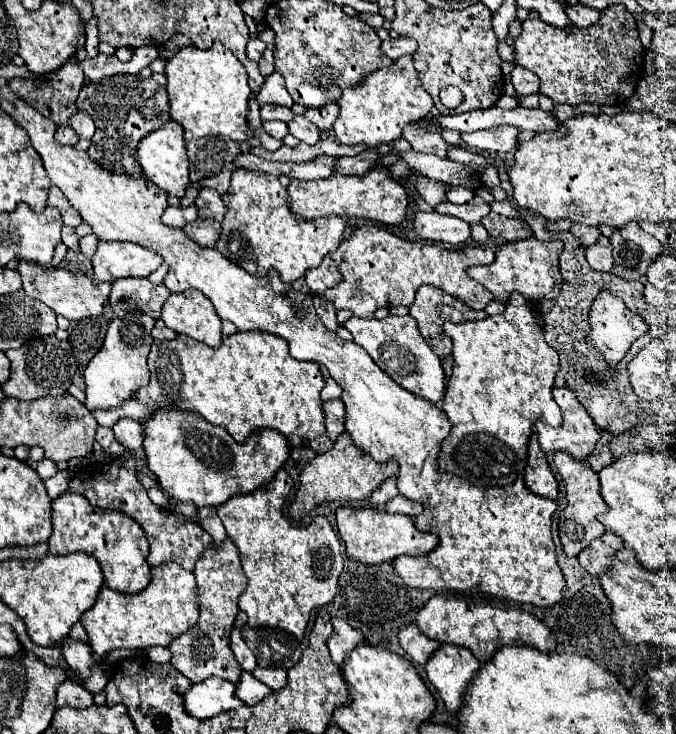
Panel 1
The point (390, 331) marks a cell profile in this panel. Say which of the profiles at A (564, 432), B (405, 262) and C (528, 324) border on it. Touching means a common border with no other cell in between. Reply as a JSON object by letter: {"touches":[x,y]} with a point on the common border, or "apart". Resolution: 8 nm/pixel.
{"A":"apart","B":{"touches":[363,317]},"C":{"touches":[444,388]}}

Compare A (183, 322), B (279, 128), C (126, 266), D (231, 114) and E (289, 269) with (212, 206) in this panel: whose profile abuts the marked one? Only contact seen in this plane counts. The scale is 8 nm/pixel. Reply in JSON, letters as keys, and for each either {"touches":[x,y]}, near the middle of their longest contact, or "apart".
{"A":"apart","B":"apart","C":"apart","D":"apart","E":{"touches":[226,208]}}

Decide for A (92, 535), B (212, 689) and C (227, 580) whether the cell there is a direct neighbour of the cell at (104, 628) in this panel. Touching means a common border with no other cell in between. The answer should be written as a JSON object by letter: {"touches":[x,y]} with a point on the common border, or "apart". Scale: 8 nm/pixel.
{"A":{"touches":[131,593]},"B":"apart","C":{"touches":[199,609]}}

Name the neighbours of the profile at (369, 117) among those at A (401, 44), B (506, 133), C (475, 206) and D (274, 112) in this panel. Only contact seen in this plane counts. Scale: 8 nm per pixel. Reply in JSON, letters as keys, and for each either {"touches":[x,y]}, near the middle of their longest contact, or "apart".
{"A":{"touches":[401,56]},"B":"apart","C":"apart","D":"apart"}

